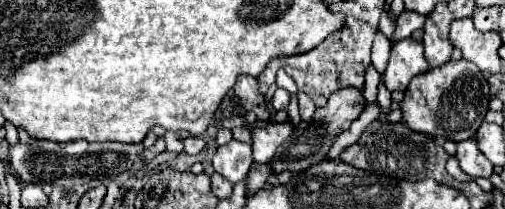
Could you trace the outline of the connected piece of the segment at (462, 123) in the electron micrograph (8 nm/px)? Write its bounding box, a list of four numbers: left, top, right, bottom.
[400,60,488,142]

